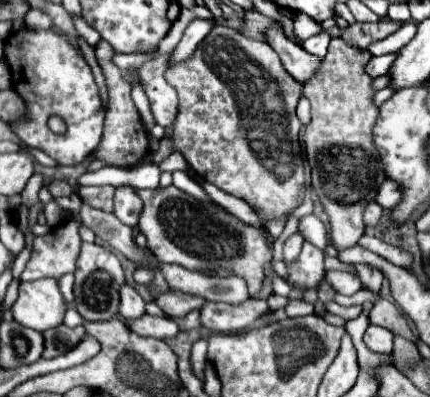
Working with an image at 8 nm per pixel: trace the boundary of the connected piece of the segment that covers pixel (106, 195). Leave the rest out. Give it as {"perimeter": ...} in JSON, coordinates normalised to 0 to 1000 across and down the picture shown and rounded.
{"perimeter":[[[258,466],[240,469],[191,469],[184,471],[184,496],[207,511],[212,521],[244,521],[244,531],[263,526],[263,491],[267,491],[267,471]]]}

